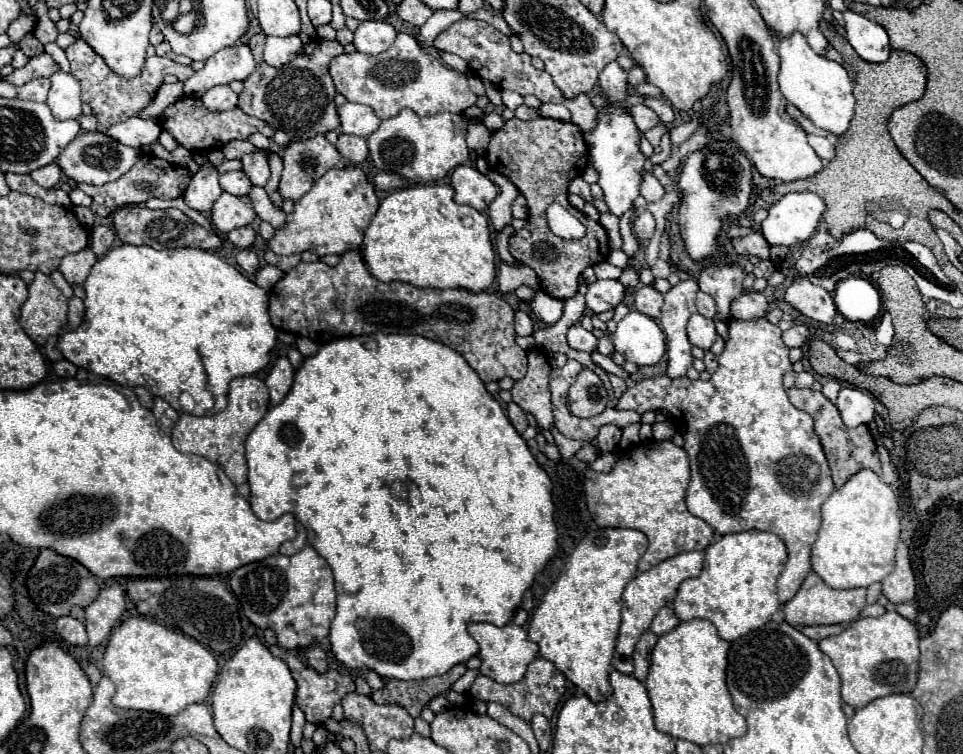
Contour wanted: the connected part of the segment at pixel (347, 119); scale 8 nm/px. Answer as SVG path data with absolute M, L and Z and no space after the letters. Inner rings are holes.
M344 103L338 109L338 115L340 115L342 131L350 133L350 135L368 137L380 125L380 119L376 117L374 109L368 105L360 105L360 103Z

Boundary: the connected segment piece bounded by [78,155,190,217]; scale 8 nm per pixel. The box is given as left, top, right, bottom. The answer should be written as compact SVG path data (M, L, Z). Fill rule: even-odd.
M142 155L136 161L136 165L128 173L124 173L120 179L116 179L112 183L106 183L106 185L100 185L100 187L84 185L84 183L80 183L78 187L94 199L90 209L100 217L108 217L118 207L140 205L140 203L146 203L150 197L158 197L158 199L176 199L176 197L180 197L190 182L188 173L187 165L174 166L172 163L164 161L164 159L154 157L154 155Z

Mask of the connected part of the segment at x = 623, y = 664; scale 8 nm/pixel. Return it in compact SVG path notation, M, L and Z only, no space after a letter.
M682 551L658 565L654 565L652 569L638 573L624 589L622 595L622 627L618 633L618 643L616 643L616 653L612 659L612 667L620 673L632 673L634 671L634 663L632 663L632 653L636 643L640 641L642 633L650 627L654 615L658 613L660 607L668 605L674 601L676 591L680 587L680 583L684 579L690 577L698 577L700 569L702 569L702 561L704 561L704 551Z

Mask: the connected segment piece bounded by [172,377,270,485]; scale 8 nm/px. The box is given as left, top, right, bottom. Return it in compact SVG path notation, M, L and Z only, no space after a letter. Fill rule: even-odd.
M236 377L230 383L228 407L222 413L210 417L196 417L190 413L182 413L176 427L172 429L172 443L180 453L202 455L212 463L218 463L224 473L230 477L234 485L246 483L246 457L244 457L244 441L248 433L256 427L256 423L268 411L268 387L258 377Z

